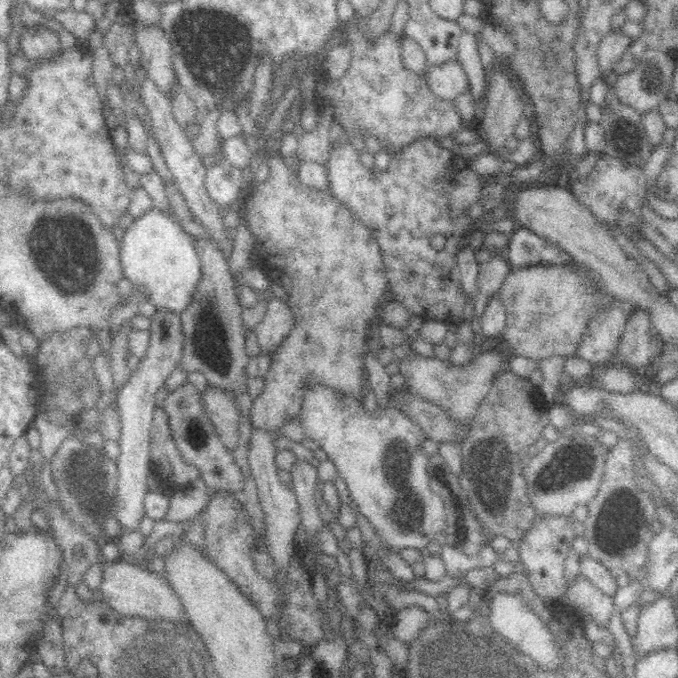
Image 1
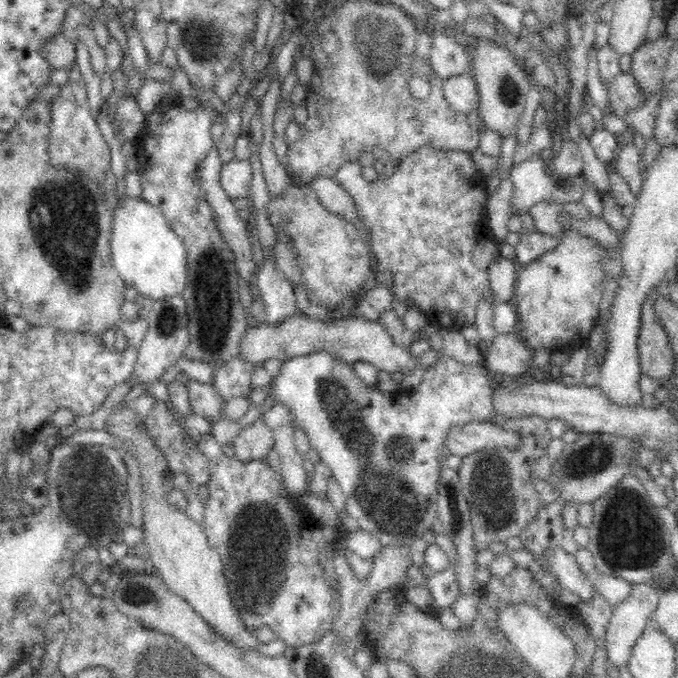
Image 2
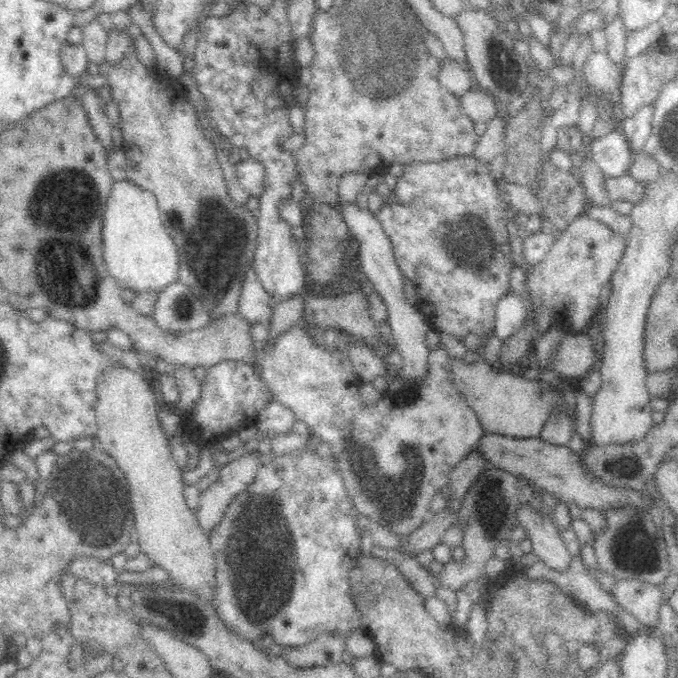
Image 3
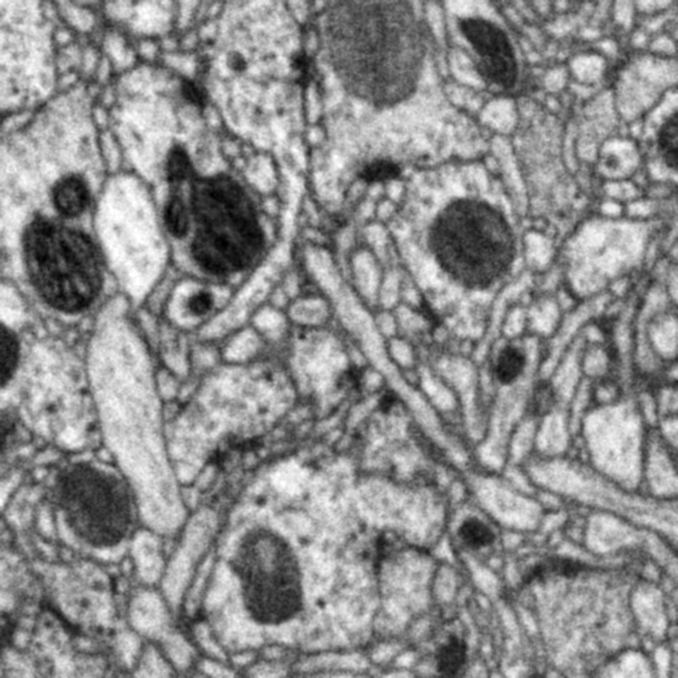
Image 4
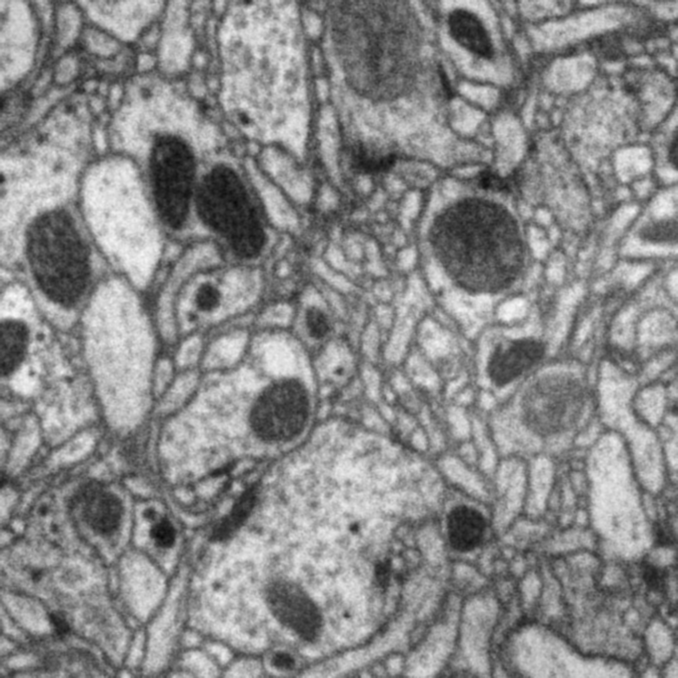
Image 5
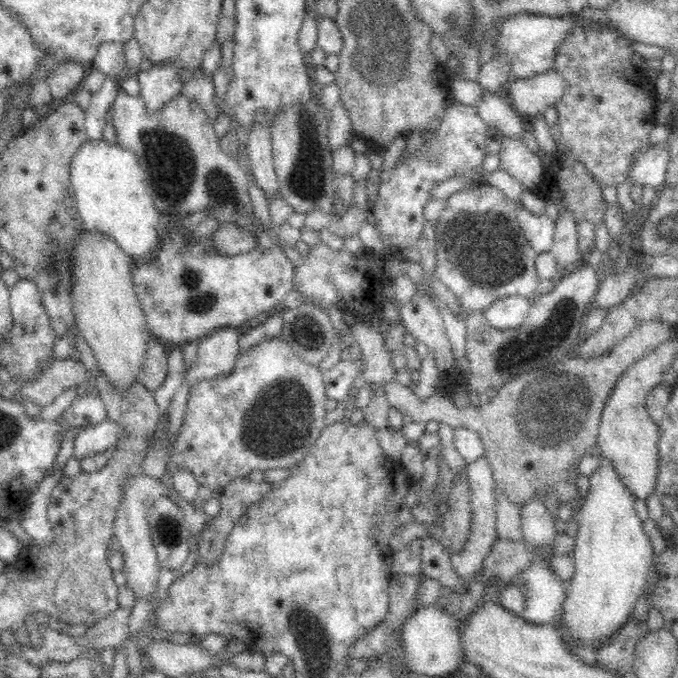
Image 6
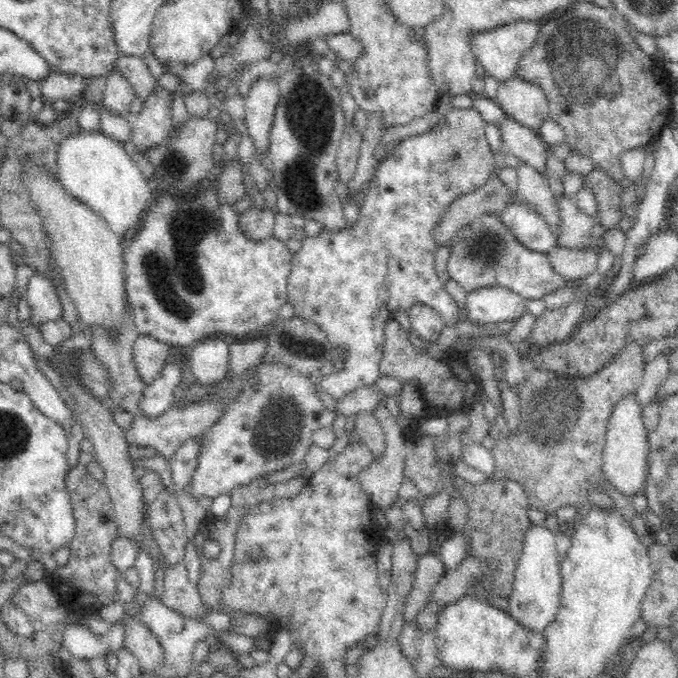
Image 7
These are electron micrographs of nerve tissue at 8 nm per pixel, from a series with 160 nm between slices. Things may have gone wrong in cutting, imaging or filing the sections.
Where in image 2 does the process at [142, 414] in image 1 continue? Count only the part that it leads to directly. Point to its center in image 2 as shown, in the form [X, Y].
[166, 336]

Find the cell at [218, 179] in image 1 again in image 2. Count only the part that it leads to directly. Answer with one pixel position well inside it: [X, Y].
[236, 177]

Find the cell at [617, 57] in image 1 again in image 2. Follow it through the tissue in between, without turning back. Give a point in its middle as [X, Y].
[631, 17]

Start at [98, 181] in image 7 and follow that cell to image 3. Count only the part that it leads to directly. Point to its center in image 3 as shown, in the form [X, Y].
[138, 251]

